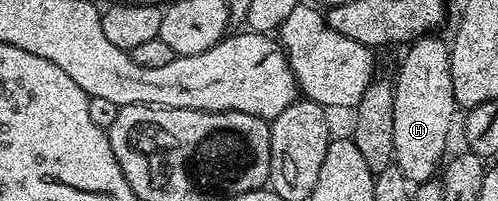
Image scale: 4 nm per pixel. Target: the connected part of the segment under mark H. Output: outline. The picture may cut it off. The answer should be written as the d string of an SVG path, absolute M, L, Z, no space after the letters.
M438 37L416 39L405 48L406 56L398 67L398 79L393 80L394 163L414 185L435 178L439 174L447 158L446 142L449 141L450 130L454 127L454 111L459 110L452 89L450 49L447 40L434 38Z

